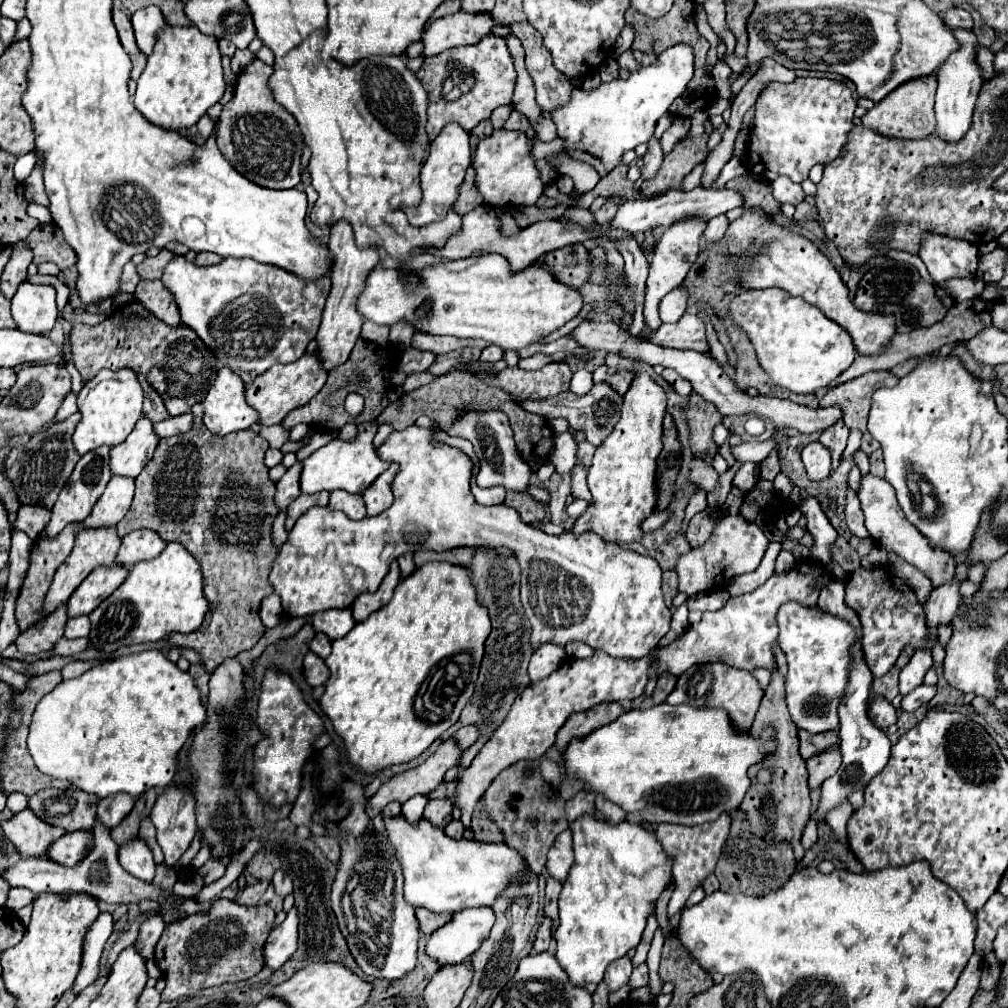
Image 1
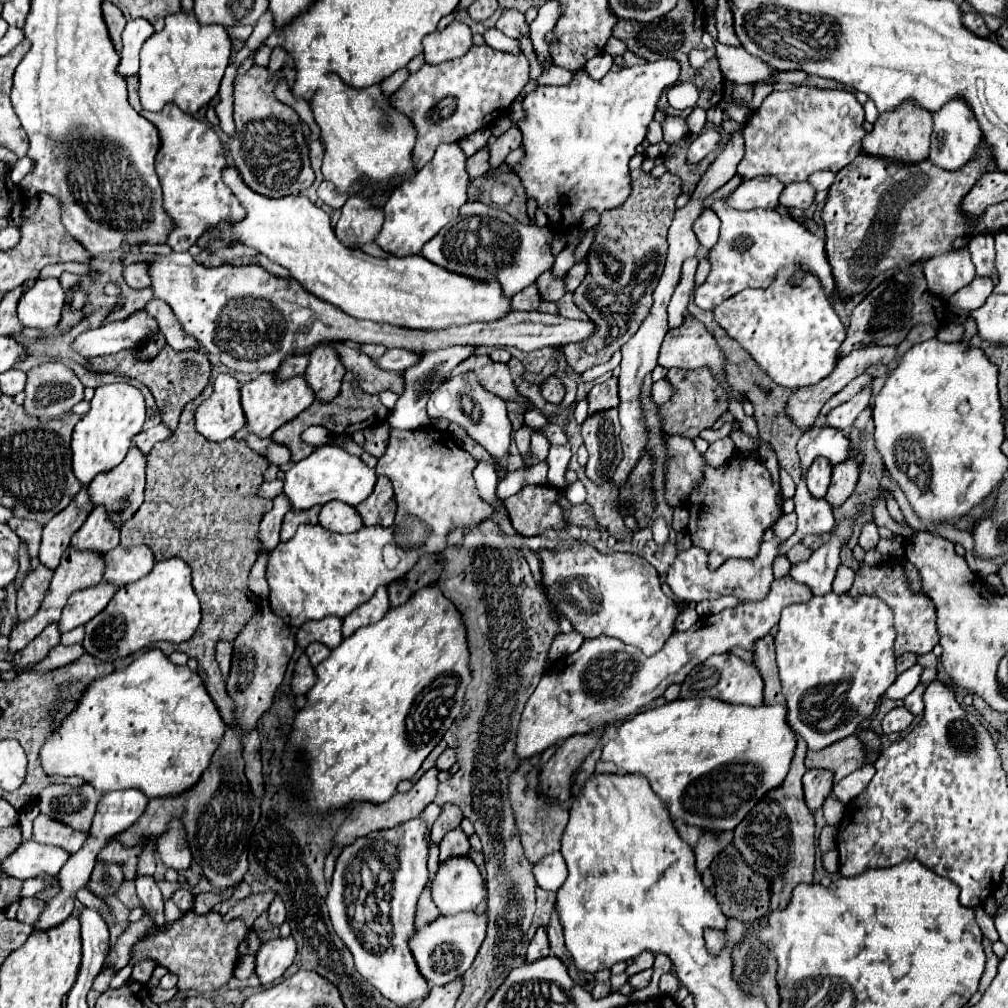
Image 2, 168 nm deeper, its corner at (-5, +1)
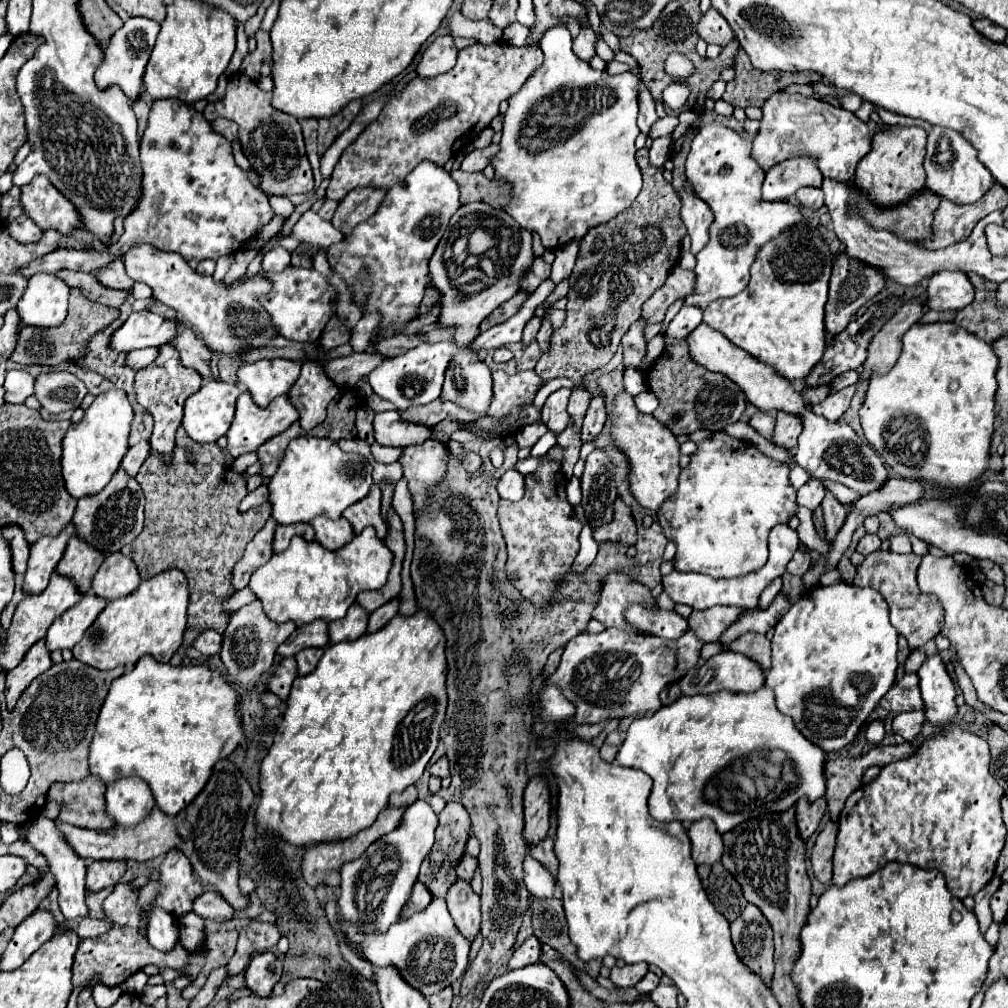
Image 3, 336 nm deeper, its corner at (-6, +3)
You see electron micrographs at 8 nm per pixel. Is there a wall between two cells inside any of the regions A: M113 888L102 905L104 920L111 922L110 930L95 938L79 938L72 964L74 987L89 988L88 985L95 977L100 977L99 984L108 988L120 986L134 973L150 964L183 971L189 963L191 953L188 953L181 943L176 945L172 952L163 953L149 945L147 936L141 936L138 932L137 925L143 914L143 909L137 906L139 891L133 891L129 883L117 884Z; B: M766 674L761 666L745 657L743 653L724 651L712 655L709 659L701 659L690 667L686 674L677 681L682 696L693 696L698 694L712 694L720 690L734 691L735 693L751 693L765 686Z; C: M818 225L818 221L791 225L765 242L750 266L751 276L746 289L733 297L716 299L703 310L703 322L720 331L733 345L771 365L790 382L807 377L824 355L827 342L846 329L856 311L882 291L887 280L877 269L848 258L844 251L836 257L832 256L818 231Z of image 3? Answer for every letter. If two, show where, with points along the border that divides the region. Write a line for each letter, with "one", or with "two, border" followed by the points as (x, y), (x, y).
A: one
B: one
C: two, border (835, 257), (831, 266), (827, 299), (824, 303), (823, 327), (828, 340)

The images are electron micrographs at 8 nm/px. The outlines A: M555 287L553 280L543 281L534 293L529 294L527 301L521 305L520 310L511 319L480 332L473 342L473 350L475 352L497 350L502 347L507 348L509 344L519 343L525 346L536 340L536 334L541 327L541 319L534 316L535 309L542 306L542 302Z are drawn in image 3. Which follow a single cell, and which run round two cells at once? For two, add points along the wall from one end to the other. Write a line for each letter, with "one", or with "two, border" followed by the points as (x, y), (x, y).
A: two, border (534, 316), (523, 326), (520, 342)

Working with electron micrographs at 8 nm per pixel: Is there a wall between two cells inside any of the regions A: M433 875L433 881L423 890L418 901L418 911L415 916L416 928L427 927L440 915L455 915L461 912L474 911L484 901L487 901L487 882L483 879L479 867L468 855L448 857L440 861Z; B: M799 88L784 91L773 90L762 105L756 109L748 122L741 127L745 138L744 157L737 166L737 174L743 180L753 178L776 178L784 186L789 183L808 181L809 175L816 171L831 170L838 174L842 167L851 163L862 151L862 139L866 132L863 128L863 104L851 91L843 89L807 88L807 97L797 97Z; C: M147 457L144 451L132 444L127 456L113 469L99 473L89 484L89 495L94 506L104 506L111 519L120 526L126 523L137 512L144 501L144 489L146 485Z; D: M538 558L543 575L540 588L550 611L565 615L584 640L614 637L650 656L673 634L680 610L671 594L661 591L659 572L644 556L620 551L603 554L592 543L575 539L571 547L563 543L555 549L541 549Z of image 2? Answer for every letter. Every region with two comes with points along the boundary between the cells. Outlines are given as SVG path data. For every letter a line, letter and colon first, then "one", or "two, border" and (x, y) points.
A: two, border (427, 887), (432, 901), (442, 914)
B: one
C: one
D: one

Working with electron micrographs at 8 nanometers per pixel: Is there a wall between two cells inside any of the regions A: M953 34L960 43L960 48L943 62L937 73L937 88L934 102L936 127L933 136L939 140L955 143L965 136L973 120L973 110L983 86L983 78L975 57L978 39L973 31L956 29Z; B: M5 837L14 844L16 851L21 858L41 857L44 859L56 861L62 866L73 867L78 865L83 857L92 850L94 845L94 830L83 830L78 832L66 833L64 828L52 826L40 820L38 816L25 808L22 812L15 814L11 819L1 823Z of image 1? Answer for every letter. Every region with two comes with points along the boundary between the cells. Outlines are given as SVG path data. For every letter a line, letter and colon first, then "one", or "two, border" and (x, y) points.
A: one
B: two, border (67, 833), (56, 839), (41, 856)

